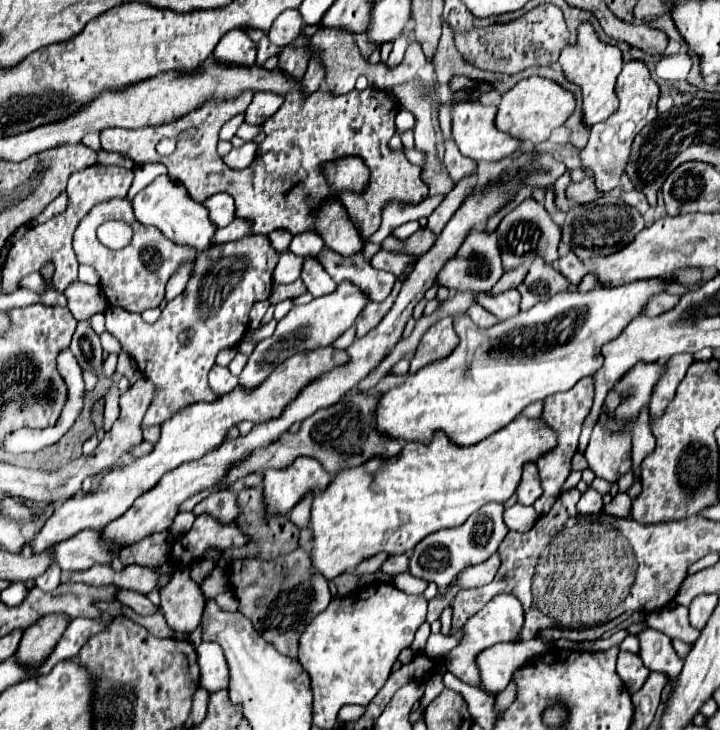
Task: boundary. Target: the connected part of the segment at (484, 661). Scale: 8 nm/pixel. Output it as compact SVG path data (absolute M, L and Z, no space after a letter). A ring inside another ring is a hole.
M542 638L516 644L500 642L482 650L476 656L476 664L480 668L480 684L484 686L484 690L500 694L506 690L510 678L520 666L524 666L528 660L534 662L548 650L552 650L552 646Z

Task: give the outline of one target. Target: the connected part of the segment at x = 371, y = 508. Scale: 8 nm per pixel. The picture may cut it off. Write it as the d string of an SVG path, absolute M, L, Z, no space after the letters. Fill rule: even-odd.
M518 416L508 426L500 428L492 436L480 440L480 444L474 446L458 446L454 444L444 432L434 432L432 440L428 444L422 442L406 442L402 452L384 458L374 456L368 462L346 468L338 472L330 484L320 490L312 504L312 532L314 532L314 546L312 546L312 564L318 572L322 572L328 580L336 578L338 574L356 568L364 558L388 552L388 554L404 554L412 550L422 538L428 534L440 530L440 528L452 528L456 524L462 524L472 512L482 508L488 502L506 502L520 482L522 476L522 464L536 458L556 444L556 434L544 426L540 418L524 418Z

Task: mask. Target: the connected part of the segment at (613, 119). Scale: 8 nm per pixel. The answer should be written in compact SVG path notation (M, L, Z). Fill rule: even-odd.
M632 58L624 64L624 68L618 76L616 94L620 98L618 110L614 114L610 114L606 120L592 126L590 140L588 140L586 148L582 148L582 152L580 152L582 168L590 168L594 172L596 186L602 192L612 192L618 186L618 180L620 180L620 174L624 172L624 164L628 160L628 152L630 152L630 144L632 144L634 136L648 122L652 122L656 118L656 114L658 114L656 102L660 98L660 86L650 76L648 64L642 58Z

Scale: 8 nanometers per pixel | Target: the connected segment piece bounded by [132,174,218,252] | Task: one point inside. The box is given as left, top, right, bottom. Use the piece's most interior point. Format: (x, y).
(164, 203)

